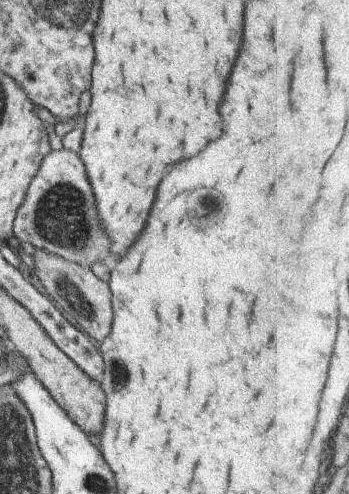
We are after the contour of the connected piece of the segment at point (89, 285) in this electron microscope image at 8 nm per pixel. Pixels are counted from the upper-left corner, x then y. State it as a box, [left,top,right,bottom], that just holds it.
[32,249,112,342]

